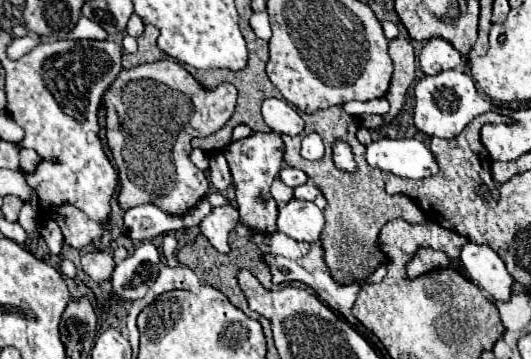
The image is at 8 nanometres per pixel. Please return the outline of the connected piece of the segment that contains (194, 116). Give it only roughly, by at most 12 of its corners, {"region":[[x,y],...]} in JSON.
{"region":[[180,64],[122,70],[104,92],[122,210],[178,216],[206,196],[190,140],[236,88]]}

